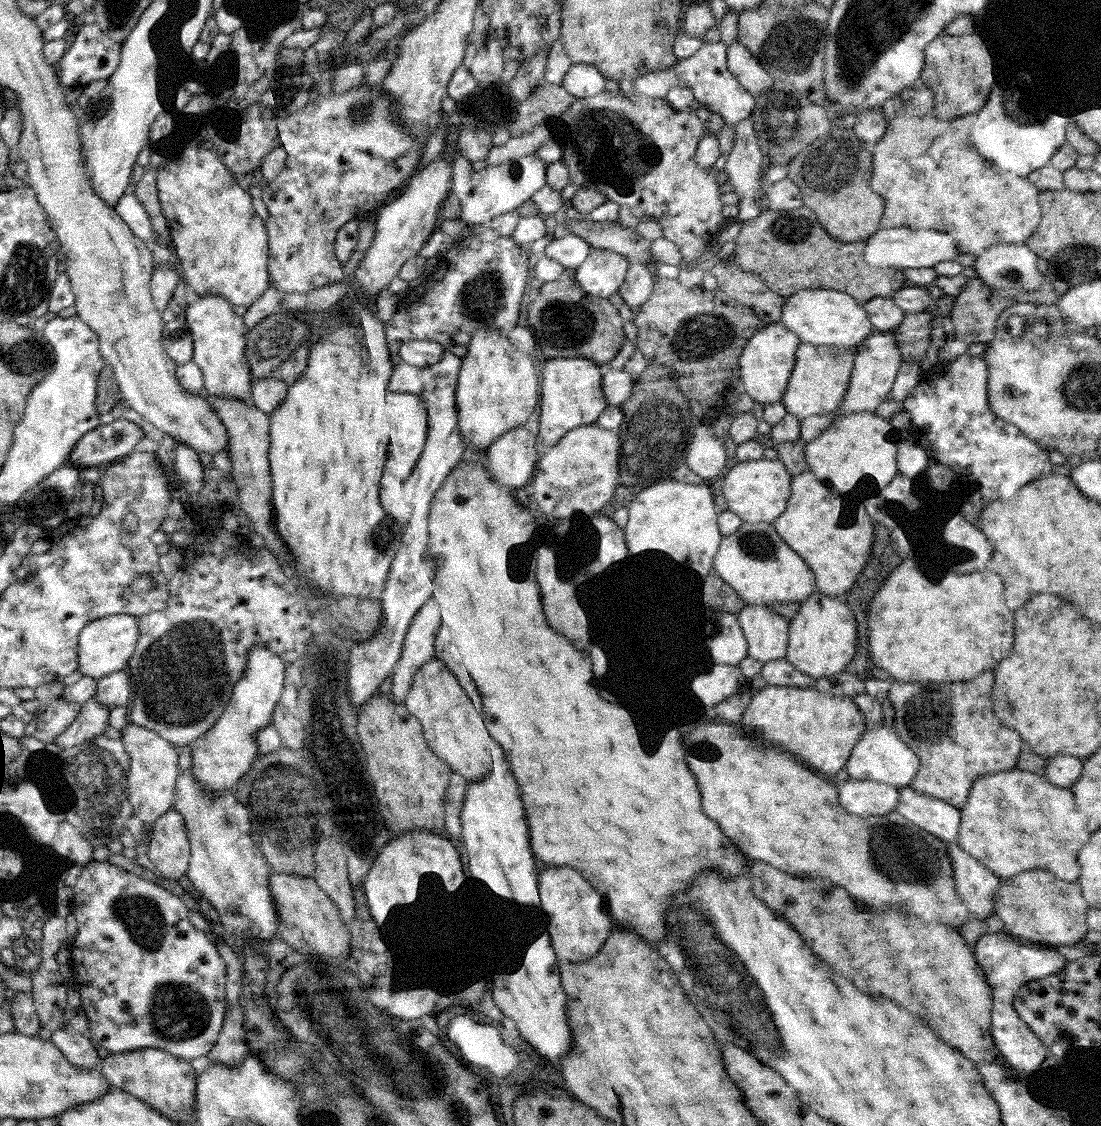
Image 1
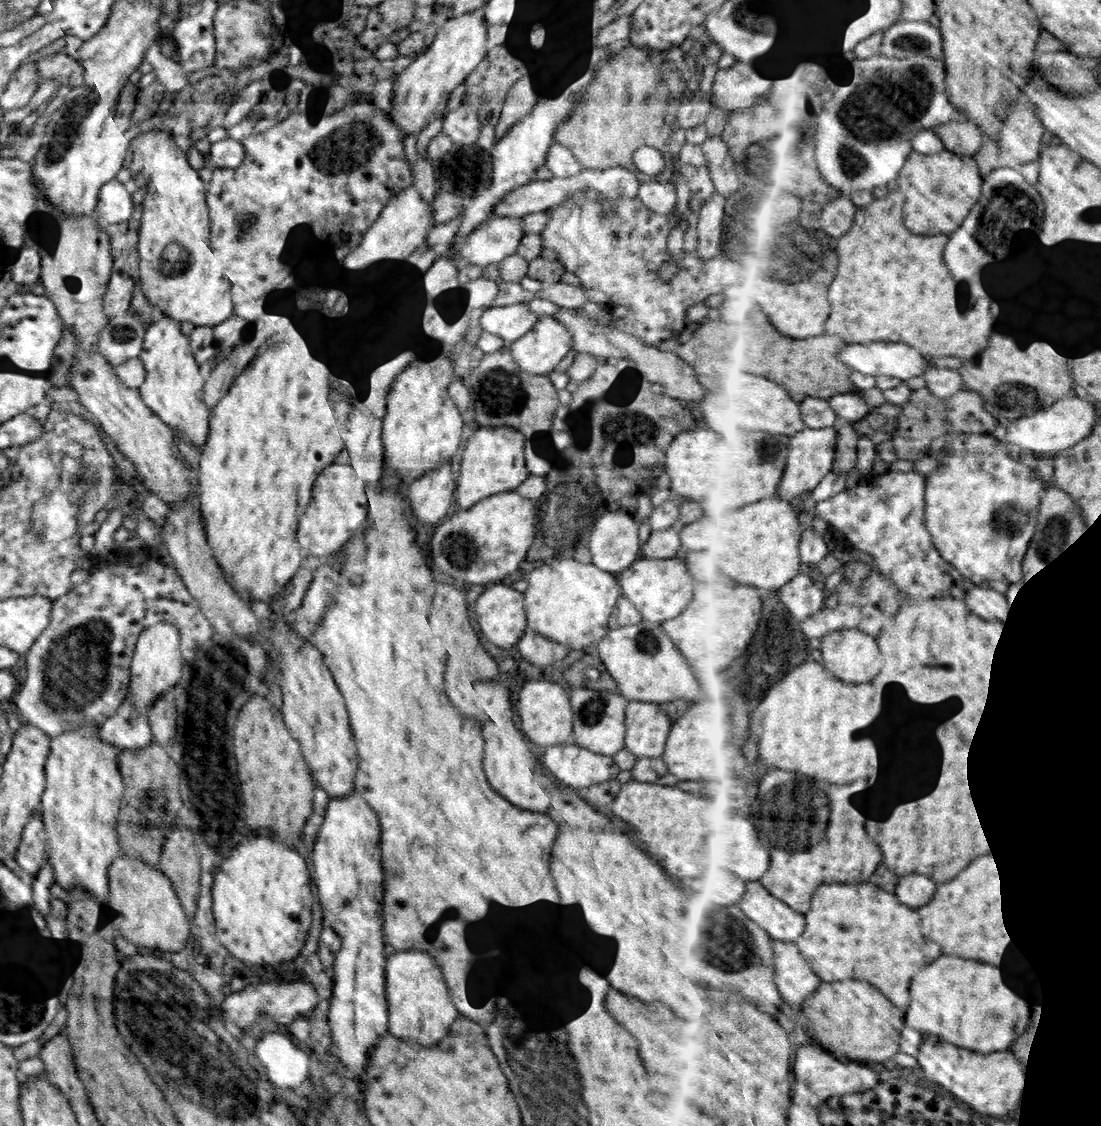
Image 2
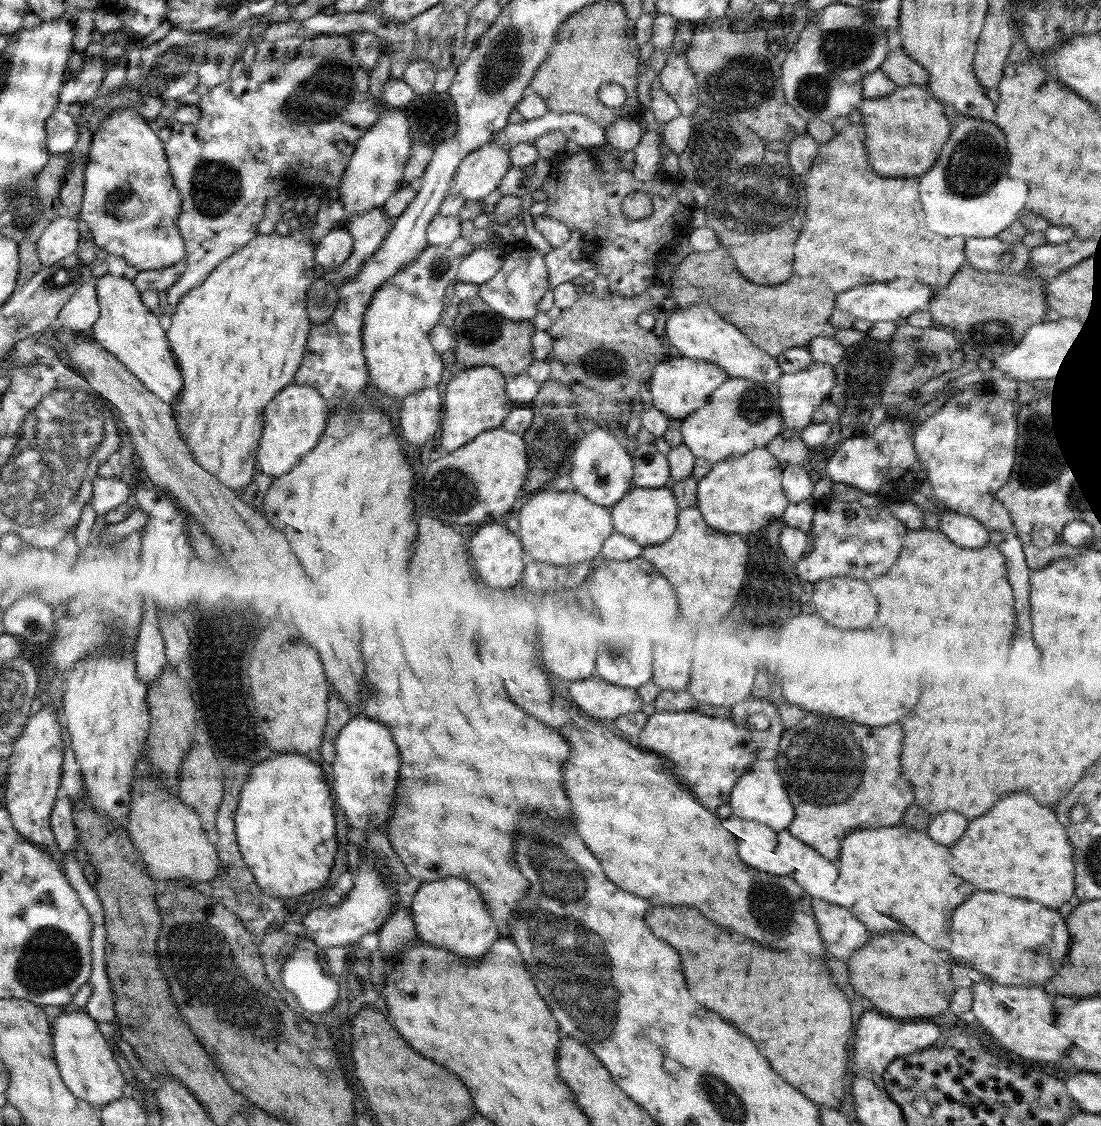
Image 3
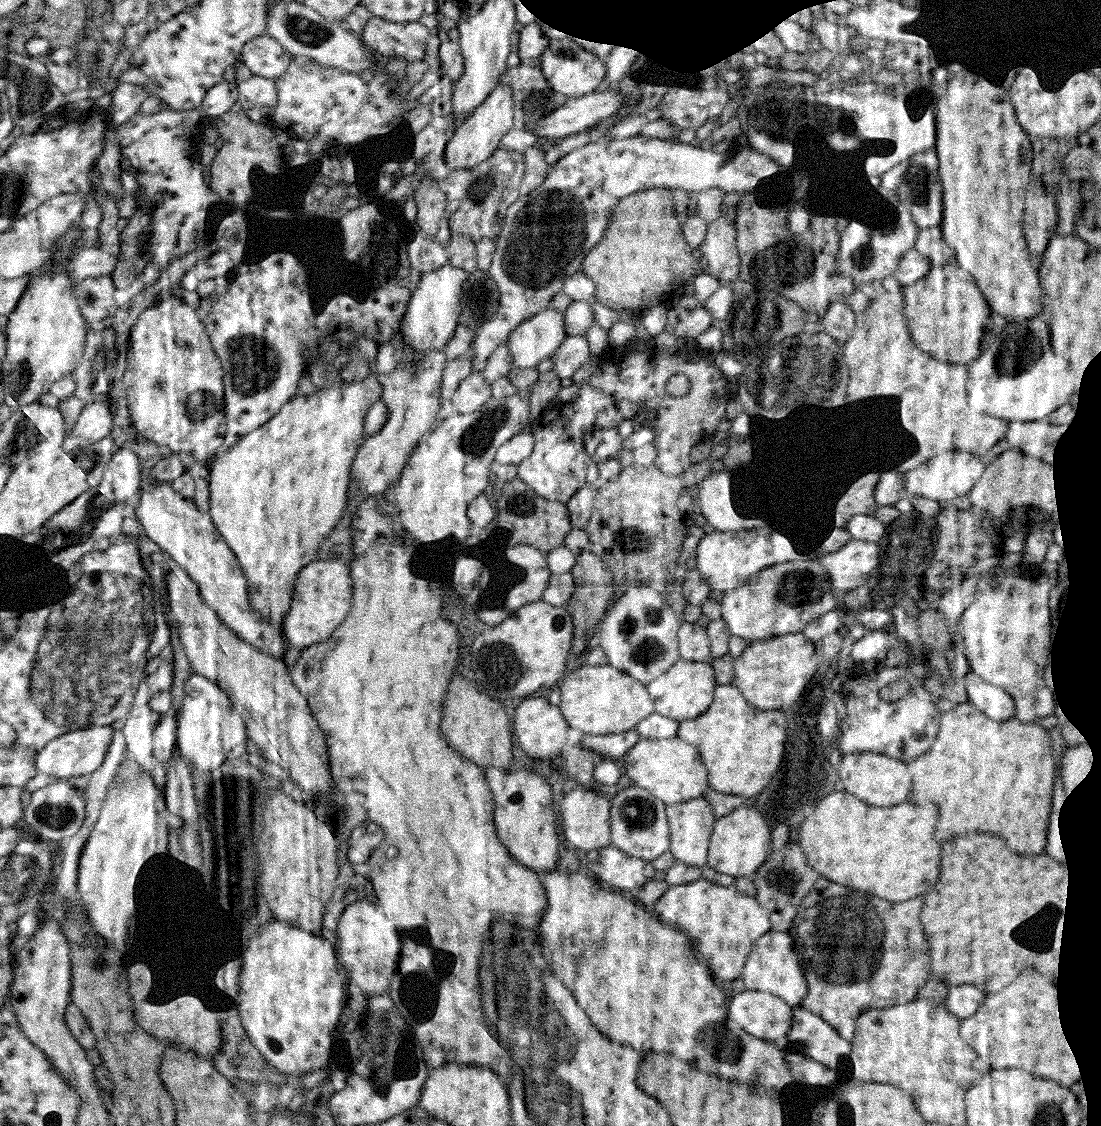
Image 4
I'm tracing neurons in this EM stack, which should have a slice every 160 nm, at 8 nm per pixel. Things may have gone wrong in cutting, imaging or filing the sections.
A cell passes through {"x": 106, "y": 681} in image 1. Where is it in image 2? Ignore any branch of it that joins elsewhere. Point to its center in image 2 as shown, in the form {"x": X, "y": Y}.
{"x": 1, "y": 684}

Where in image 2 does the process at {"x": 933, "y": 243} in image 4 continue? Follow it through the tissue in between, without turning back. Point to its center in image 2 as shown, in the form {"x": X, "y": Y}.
{"x": 964, "y": 138}

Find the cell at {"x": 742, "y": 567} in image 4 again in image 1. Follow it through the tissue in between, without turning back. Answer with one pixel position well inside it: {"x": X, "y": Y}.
{"x": 769, "y": 358}

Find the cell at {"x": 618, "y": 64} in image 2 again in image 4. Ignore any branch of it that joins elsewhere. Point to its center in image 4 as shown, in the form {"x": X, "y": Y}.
{"x": 643, "y": 263}

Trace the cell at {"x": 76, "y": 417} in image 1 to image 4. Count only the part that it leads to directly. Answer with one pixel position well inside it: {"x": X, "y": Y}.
{"x": 57, "y": 473}

